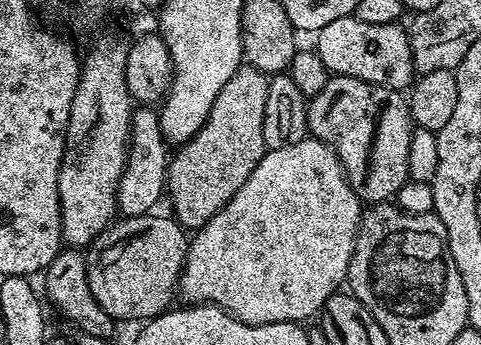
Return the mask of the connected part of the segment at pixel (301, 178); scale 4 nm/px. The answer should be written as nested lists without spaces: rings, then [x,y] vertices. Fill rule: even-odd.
[[[307,136],[302,143],[294,143],[291,147],[278,147],[265,152],[264,157],[250,171],[250,179],[234,191],[234,199],[214,215],[202,228],[195,230],[188,246],[188,254],[184,260],[184,269],[180,272],[180,284],[178,286],[179,296],[185,297],[188,303],[203,303],[206,305],[216,305],[223,309],[225,313],[232,314],[242,323],[247,325],[265,325],[266,323],[286,323],[294,321],[297,323],[307,322],[307,317],[319,314],[324,308],[326,299],[334,295],[347,282],[350,259],[354,255],[356,246],[356,236],[360,230],[360,218],[362,216],[362,202],[357,193],[352,190],[352,184],[348,182],[348,176],[344,174],[344,169],[340,166],[340,160],[336,153],[326,143],[322,143],[317,137]]]

